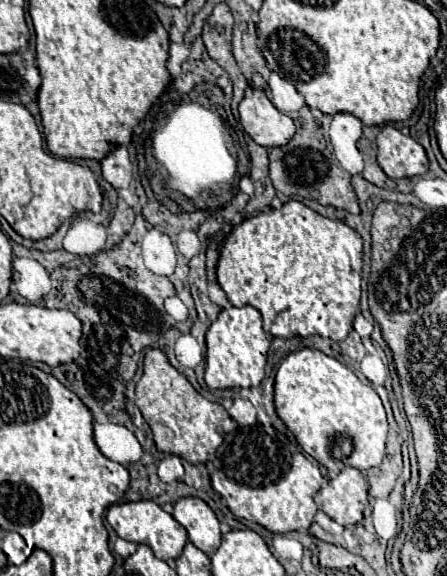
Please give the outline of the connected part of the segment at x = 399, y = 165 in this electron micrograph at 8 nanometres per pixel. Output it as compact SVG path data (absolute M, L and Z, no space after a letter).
M387 124L377 136L377 162L389 178L421 176L429 168L427 154L419 142Z

